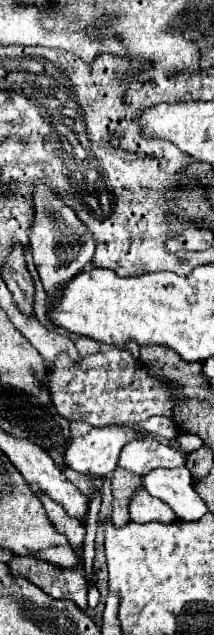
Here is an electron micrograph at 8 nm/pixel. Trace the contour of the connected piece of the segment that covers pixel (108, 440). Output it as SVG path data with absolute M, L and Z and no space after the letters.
M133 426L91 428L87 436L73 438L65 452L69 468L81 474L111 474L117 468L119 454L131 440L143 438Z

